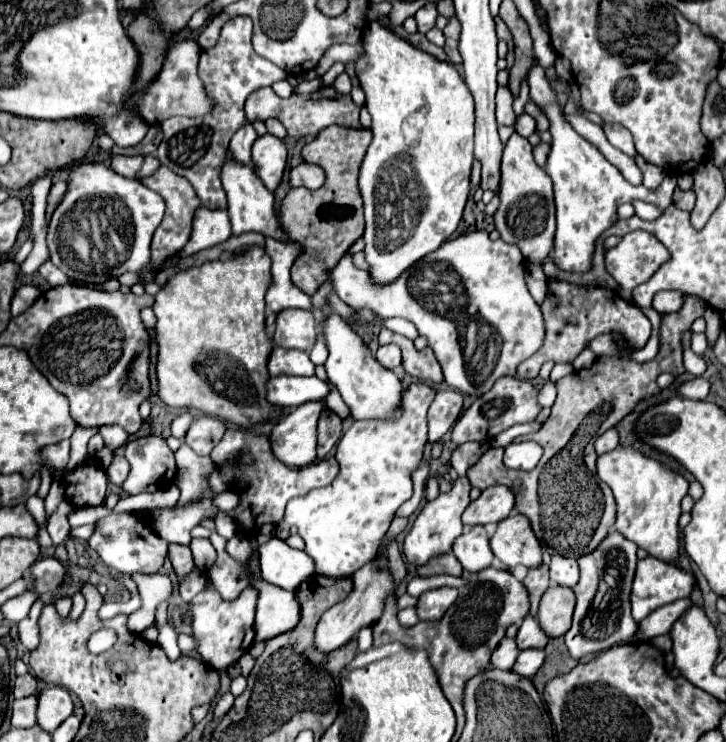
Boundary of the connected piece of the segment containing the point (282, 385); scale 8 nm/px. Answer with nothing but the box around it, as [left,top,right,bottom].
[268,376,330,406]

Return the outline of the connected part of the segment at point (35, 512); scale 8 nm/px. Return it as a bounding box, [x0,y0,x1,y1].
[26,496,46,526]

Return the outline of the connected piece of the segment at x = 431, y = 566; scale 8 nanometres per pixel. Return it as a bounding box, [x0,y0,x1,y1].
[418,552,462,578]

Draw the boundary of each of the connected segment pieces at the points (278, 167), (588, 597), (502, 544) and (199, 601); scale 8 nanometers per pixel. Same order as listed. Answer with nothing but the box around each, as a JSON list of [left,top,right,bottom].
[[252,134,286,192],[566,530,638,660],[490,514,542,568],[190,586,256,670]]

